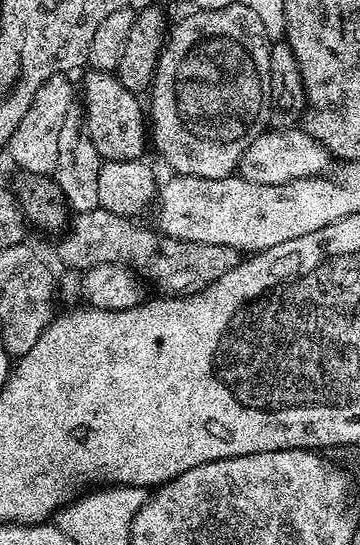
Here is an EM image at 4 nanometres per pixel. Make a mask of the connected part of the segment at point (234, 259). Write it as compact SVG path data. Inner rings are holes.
M95 207L71 216L66 230L59 236L56 251L60 259L77 273L89 271L98 265L114 265L135 271L141 280L153 283L157 292L168 297L196 295L204 291L218 277L230 273L242 261L241 252L230 245L206 245L194 241L174 239L162 235L151 226L142 227L127 215L110 213L105 207Z

